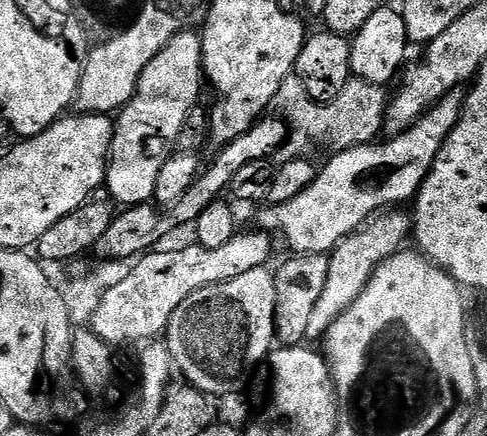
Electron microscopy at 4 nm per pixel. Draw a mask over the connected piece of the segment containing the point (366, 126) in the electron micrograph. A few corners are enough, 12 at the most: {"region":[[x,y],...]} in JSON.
{"region":[[289,74],[272,108],[289,135],[280,162],[348,149],[384,130],[388,90],[352,76],[329,103]]}

